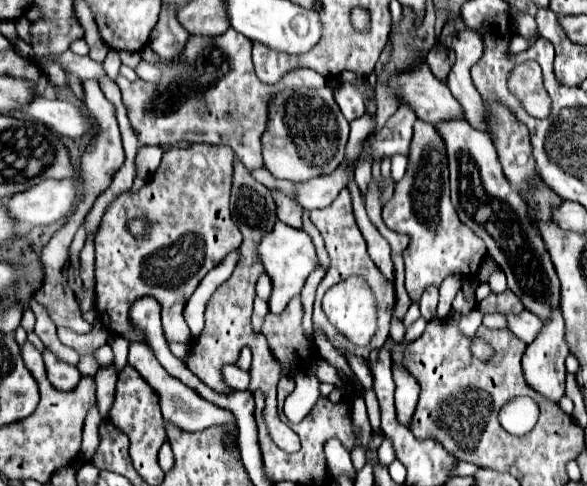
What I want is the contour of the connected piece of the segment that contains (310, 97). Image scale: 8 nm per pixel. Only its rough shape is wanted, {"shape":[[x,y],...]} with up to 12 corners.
{"shape":[[332,87],[282,91],[262,135],[276,179],[342,163],[348,121]]}

